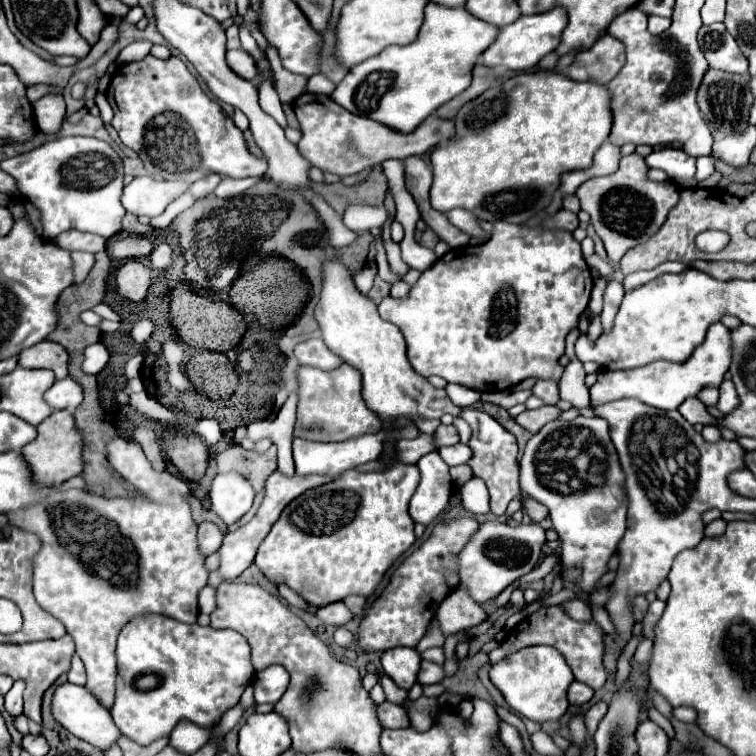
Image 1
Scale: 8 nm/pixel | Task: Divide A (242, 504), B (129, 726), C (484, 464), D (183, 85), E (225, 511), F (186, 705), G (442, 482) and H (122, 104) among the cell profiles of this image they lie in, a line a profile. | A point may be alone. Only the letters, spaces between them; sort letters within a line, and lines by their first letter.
A E
B F
C
D H
G

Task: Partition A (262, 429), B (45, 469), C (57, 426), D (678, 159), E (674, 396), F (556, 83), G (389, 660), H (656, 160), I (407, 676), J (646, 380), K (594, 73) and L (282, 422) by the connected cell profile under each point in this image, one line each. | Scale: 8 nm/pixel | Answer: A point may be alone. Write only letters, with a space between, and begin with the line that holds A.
A L
B C
D H
E J
F
G I
K

